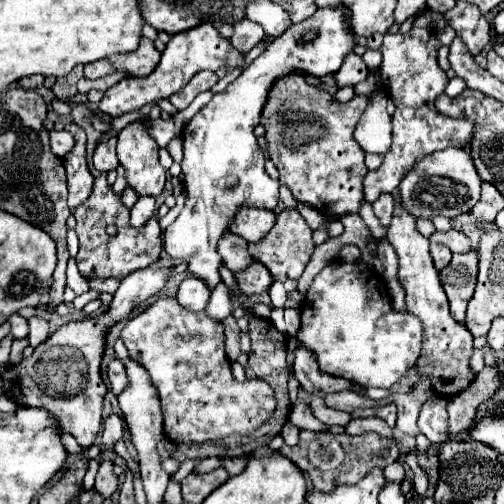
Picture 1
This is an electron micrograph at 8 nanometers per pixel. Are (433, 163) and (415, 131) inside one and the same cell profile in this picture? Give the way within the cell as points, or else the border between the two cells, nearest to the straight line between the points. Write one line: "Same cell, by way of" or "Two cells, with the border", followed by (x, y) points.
Two cells, with the border (397, 194), (402, 178), (424, 156), (451, 147), (468, 150)

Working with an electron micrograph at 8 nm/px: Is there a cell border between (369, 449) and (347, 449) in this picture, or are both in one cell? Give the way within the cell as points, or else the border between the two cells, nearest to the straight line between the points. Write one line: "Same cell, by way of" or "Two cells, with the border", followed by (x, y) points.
Same cell, by way of (358, 451)

